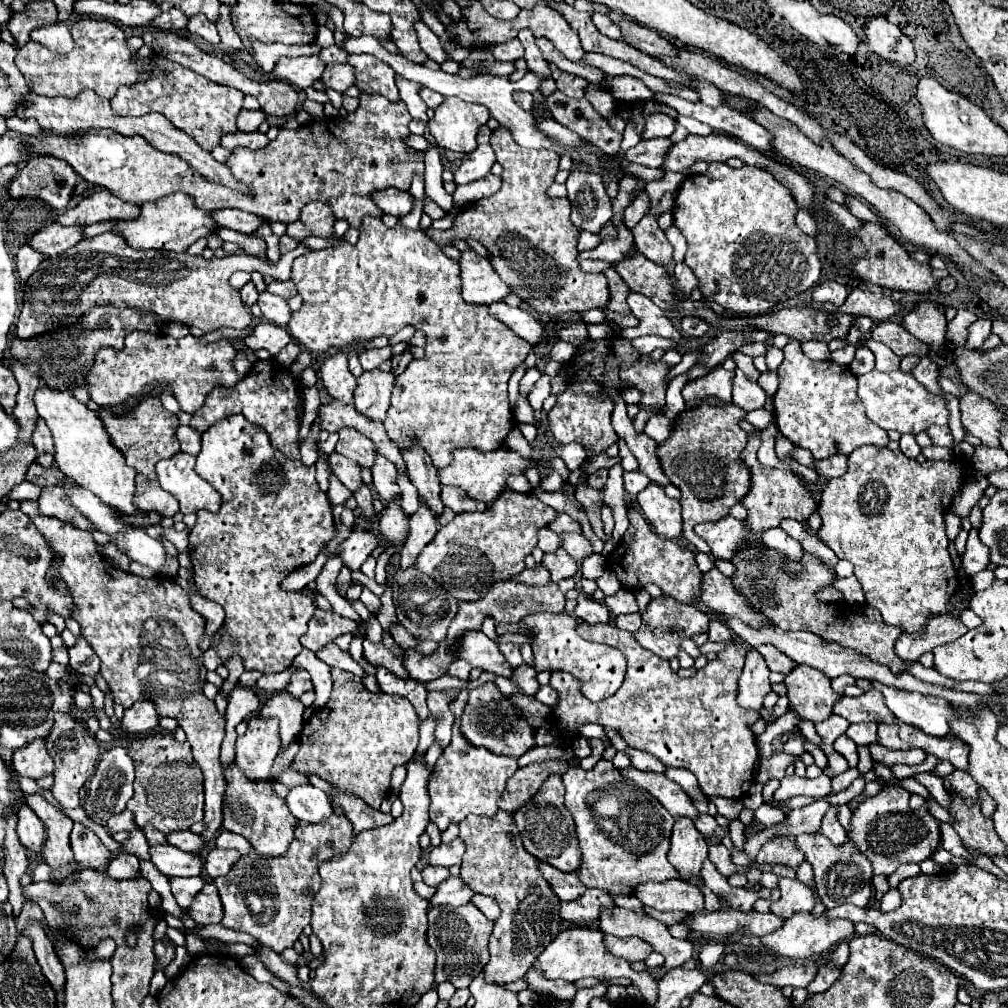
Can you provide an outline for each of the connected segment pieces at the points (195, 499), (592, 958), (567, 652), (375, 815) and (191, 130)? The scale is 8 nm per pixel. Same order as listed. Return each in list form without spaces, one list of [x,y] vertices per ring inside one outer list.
[[[177,453],[173,459],[157,463],[155,469],[161,487],[179,501],[183,515],[197,513],[201,509],[213,513],[219,511],[221,495],[195,473],[193,455]]]
[[[571,927],[561,931],[553,943],[549,943],[549,947],[541,953],[541,959],[537,959],[537,965],[533,965],[535,969],[541,969],[545,973],[547,979],[565,979],[565,981],[577,981],[583,977],[597,977],[597,979],[631,979],[632,984],[636,986],[645,999],[647,1005],[655,1005],[657,1003],[657,981],[647,973],[647,971],[633,971],[631,965],[621,959],[615,957],[607,951],[607,947],[603,945],[603,931],[597,927]]]
[[[537,613],[523,619],[527,627],[535,631],[533,635],[533,655],[535,655],[535,669],[537,671],[567,671],[581,683],[581,693],[597,703],[611,697],[623,683],[627,671],[627,659],[621,655],[619,649],[609,645],[599,645],[585,641],[577,635],[577,621],[567,615],[555,613]]]
[[[333,789],[333,801],[345,809],[347,819],[349,819],[351,825],[353,825],[353,833],[377,829],[377,827],[383,827],[383,825],[387,825],[387,823],[393,821],[391,815],[385,815],[385,813],[381,813],[381,811],[377,811],[377,809],[367,807],[367,805],[365,805],[361,799],[357,799],[355,795],[347,795],[347,797],[345,797],[341,791]]]
[[[153,59],[157,61],[157,71],[151,73],[149,81],[137,83],[137,87],[121,87],[121,91],[117,91],[117,95],[111,99],[113,111],[117,111],[117,115],[161,113],[179,131],[193,137],[193,141],[205,151],[213,151],[217,145],[221,145],[221,135],[237,131],[235,117],[243,105],[241,91],[209,83],[209,79],[181,67],[179,63],[169,63],[169,59]]]

